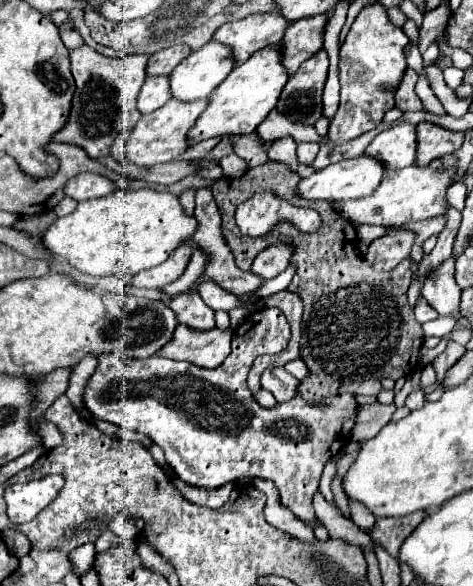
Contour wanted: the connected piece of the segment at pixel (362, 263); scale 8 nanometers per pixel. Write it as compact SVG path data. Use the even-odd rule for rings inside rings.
M267 162L257 168L249 168L241 178L223 178L213 184L213 198L223 218L223 232L227 244L235 256L235 264L241 270L249 270L253 258L279 242L287 242L293 246L291 266L299 272L289 292L297 292L305 304L303 310L303 326L301 326L301 358L307 356L309 376L301 382L301 394L309 402L319 402L327 396L335 396L341 384L349 384L353 380L369 380L369 378L405 378L409 366L415 368L417 352L423 344L421 324L413 316L413 308L407 302L407 288L411 284L409 264L411 260L403 260L391 272L377 272L367 264L365 258L357 254L357 232L355 226L343 220L327 202L307 200L307 208L313 208L321 216L321 228L313 234L293 232L291 228L277 228L261 238L249 238L241 234L233 216L237 204L249 200L259 192L273 192L281 198L297 198L293 190L301 178L287 170L285 164Z

